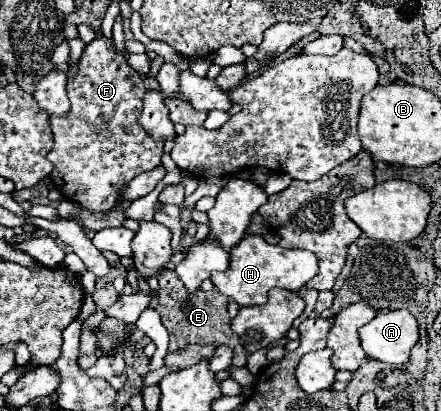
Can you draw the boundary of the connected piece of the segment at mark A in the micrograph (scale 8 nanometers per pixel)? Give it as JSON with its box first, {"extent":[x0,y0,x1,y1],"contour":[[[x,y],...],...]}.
{"extent":[360,310,418,366],"contour":[[[380,310],[372,322],[360,328],[360,342],[370,358],[402,366],[410,360],[410,350],[418,342],[418,322],[406,310]]]}

